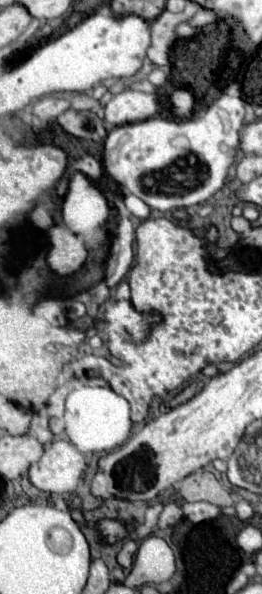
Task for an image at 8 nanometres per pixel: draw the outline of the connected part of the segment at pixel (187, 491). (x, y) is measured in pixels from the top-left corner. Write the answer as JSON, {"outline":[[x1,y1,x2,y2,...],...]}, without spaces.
{"outline":[[196,471,182,481,180,495,184,501,206,501,218,507,234,505,230,493,222,487,222,483,208,471]]}

